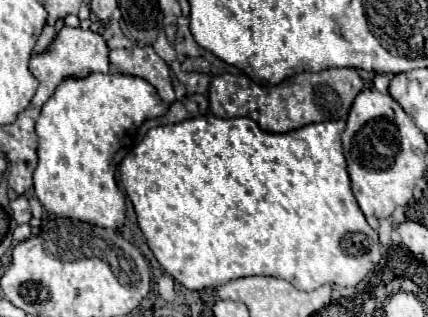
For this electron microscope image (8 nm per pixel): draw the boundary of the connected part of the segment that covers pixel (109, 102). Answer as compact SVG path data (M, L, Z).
M90 72L84 78L64 78L52 98L44 104L38 128L38 166L34 170L34 190L42 206L58 216L84 220L102 228L118 228L124 224L124 196L116 186L112 158L116 154L116 140L126 134L134 134L136 128L148 120L166 112L166 104L160 100L156 88L144 78L122 72Z

